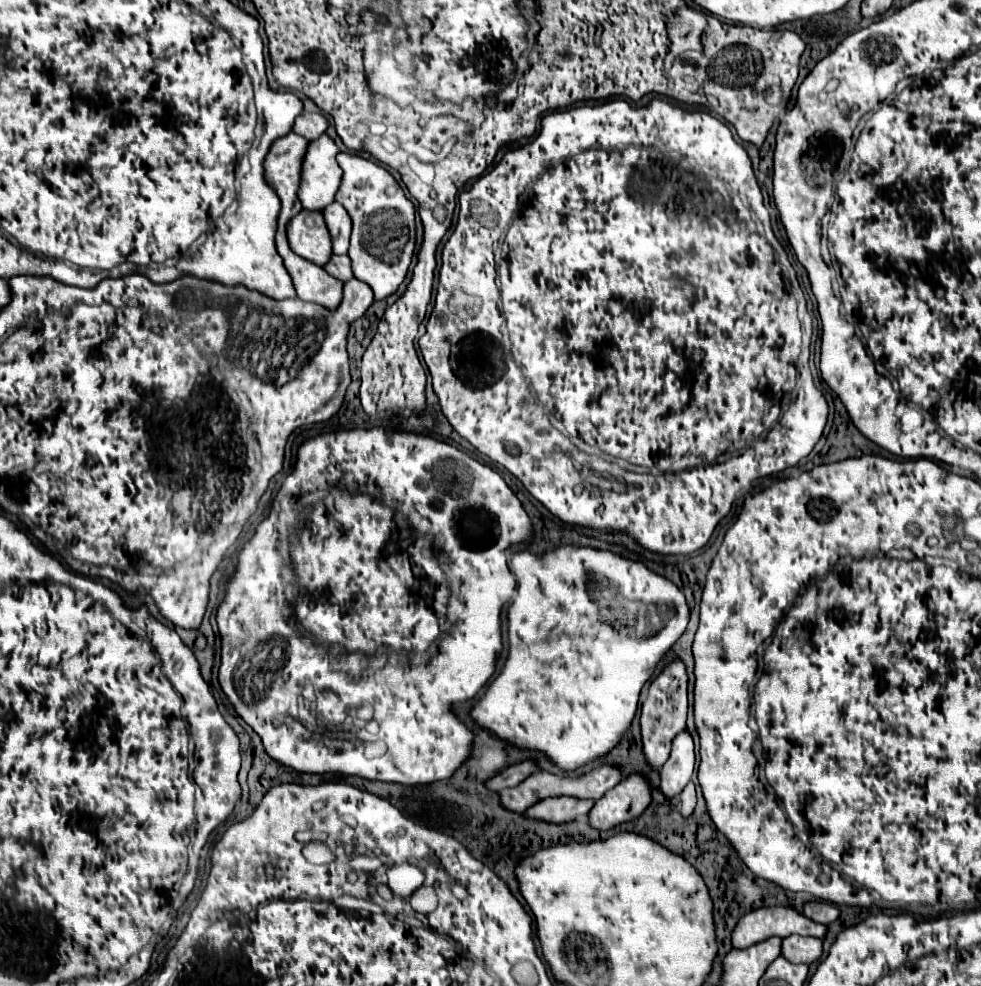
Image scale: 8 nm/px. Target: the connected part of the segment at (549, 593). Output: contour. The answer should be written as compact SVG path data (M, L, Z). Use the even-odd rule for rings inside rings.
M562 546L554 552L546 552L544 556L536 556L530 550L518 550L512 554L512 572L516 576L516 598L508 606L508 642L510 652L506 658L504 668L500 674L490 682L486 694L480 698L480 702L472 708L472 718L484 726L496 732L500 738L508 740L510 744L516 744L520 748L532 748L532 750L544 750L548 758L552 758L564 772L584 766L596 756L606 754L612 746L618 744L622 732L630 726L638 696L644 686L644 682L652 676L652 668L660 662L660 658L670 650L670 646L684 634L688 620L690 620L690 608L684 598L684 594L666 578L654 574L640 562L624 560L620 556L614 556L612 552L594 550L594 548L574 548L574 546Z

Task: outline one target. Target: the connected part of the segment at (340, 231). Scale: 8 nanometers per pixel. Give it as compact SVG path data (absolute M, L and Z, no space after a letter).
M332 202L324 208L324 220L328 224L328 230L332 234L334 242L334 254L346 254L348 242L350 242L350 216L346 214L346 208L338 202Z

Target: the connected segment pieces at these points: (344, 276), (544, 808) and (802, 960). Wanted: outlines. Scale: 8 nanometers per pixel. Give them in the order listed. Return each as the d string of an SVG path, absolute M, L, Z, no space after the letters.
M332 256L324 268L328 274L332 274L334 278L338 278L342 282L348 282L350 278L354 278L354 272L350 270L350 258L348 256Z
M562 796L562 798L544 798L542 802L536 802L534 806L530 806L526 810L526 816L530 818L540 818L546 822L572 822L580 816L586 816L596 802L590 800L576 800L570 796Z
M788 936L782 942L782 956L792 964L812 964L822 956L822 938Z

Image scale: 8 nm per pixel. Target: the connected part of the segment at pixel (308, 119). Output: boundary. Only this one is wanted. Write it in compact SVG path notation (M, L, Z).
M302 114L296 118L292 130L308 140L314 140L320 138L322 132L326 132L326 128L328 128L328 118L324 114Z

